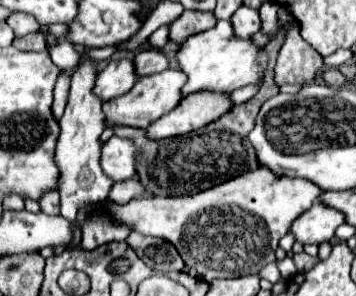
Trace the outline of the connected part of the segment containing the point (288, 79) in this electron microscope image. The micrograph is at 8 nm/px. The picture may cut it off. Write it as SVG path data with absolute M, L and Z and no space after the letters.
M296 20L284 24L286 38L278 52L274 82L276 86L284 84L310 84L314 82L318 70L324 68L324 56L316 52L298 32Z

